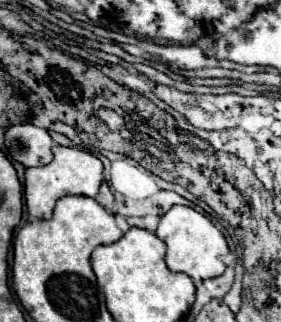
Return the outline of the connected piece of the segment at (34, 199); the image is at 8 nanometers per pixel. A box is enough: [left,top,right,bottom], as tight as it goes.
[25,146,103,218]

